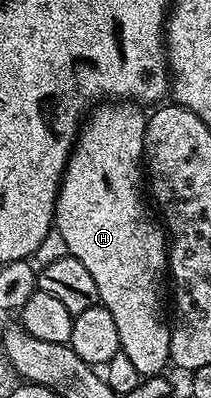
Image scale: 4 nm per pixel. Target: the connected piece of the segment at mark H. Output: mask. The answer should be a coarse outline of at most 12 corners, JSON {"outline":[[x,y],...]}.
{"outline":[[98,103],[53,211],[120,352],[170,363],[167,233],[143,187],[146,119]]}

